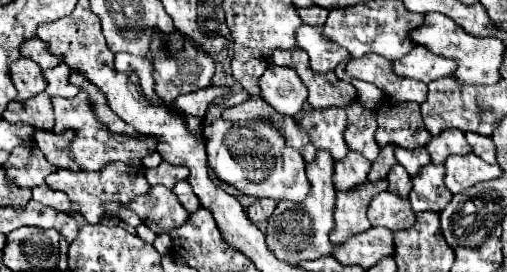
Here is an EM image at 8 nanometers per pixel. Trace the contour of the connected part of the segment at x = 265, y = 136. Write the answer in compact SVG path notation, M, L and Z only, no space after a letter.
M240 91L236 95L230 95L222 107L216 107L218 113L218 125L210 129L210 137L206 141L208 151L208 163L218 175L220 181L236 187L240 193L252 195L252 197L268 197L274 201L292 201L302 203L310 191L310 181L306 179L306 163L298 149L288 147L282 139L282 133L278 133L272 123L268 121L246 121L242 127L236 127L234 123L222 121L222 109L232 107L238 103L244 103L250 95L246 91Z

